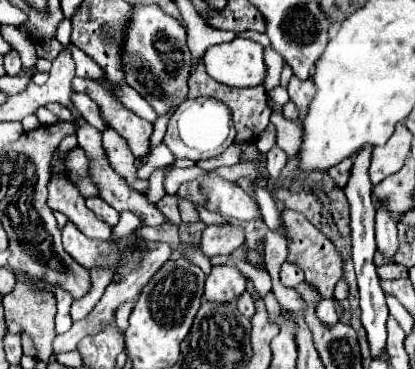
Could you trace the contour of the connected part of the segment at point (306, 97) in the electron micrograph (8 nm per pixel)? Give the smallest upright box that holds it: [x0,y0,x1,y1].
[287,77,315,121]

